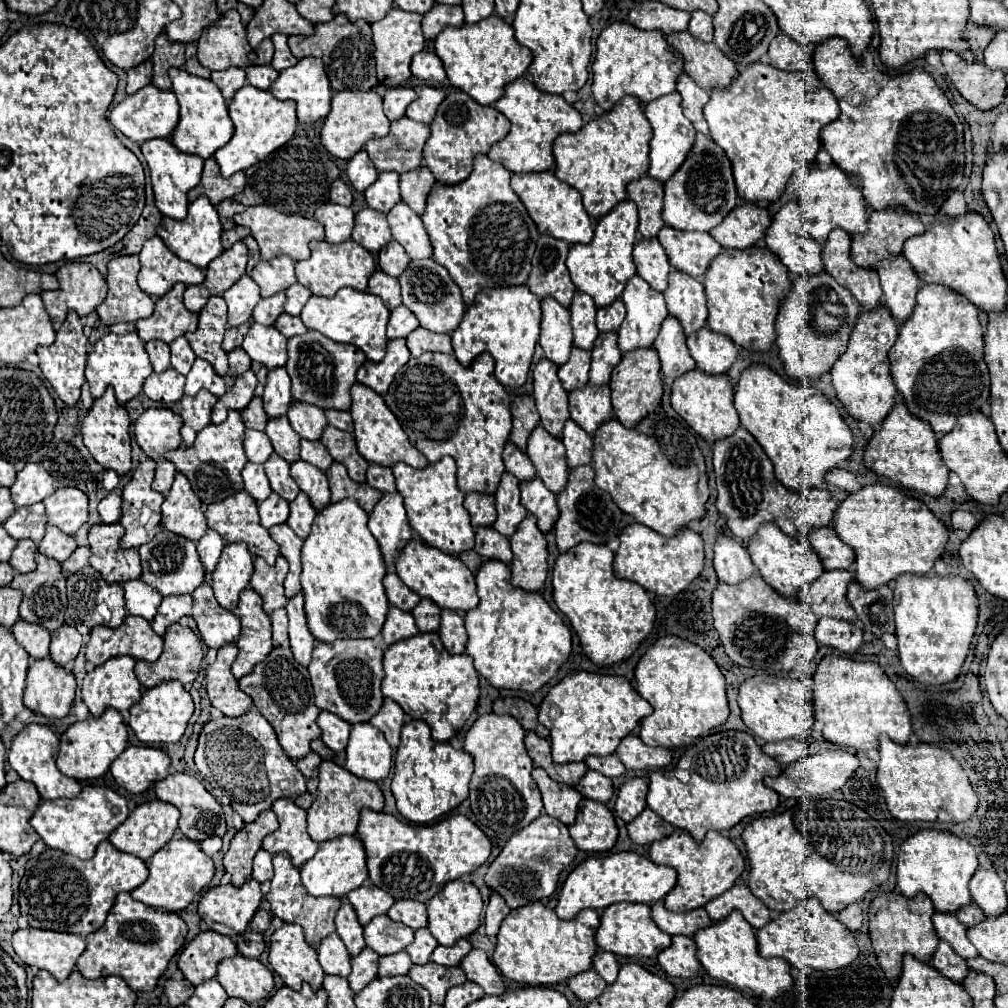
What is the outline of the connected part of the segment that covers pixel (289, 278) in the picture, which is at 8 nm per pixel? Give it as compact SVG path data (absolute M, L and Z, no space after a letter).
M278 255L270 261L260 261L250 277L260 285L260 295L270 297L280 291L286 291L290 285L296 283L294 275L294 261L290 261L286 255Z

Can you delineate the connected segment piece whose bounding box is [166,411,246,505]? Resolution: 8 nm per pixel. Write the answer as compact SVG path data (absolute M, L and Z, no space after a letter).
M230 411L228 419L224 423L206 425L198 433L194 447L178 447L174 451L168 451L166 459L172 461L184 477L188 477L188 481L190 481L192 489L196 491L196 495L200 497L200 501L210 505L216 501L224 501L226 497L244 489L242 477L240 477L240 473L246 465L242 441L244 441L244 423L242 423L238 411Z

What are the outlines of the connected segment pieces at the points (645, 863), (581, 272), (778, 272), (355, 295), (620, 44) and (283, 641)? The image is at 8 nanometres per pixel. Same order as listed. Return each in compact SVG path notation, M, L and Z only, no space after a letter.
M606 853L586 859L578 865L568 879L564 881L556 913L562 919L574 919L582 909L602 911L612 903L630 901L630 903L656 903L664 899L676 885L676 871L664 865L656 865L650 859L638 853Z
M628 199L618 203L608 215L598 219L594 239L588 245L574 245L568 251L566 267L570 271L570 279L574 287L586 295L590 295L596 307L608 307L616 299L620 299L628 279L636 275L636 267L632 261L632 249L638 241L638 213L634 203Z
M750 247L746 251L722 251L704 275L704 293L708 305L706 327L712 333L726 335L734 345L750 351L770 351L776 341L776 315L780 301L790 291L790 275L770 249Z
M340 289L334 297L314 297L312 295L308 303L304 305L300 319L308 329L322 333L336 343L350 343L362 349L370 361L378 363L382 361L386 353L388 315L390 311L384 307L382 299L378 299L376 295L370 295L366 291L360 293L354 289Z
M612 23L596 41L592 73L592 95L604 111L610 111L626 95L636 97L640 103L650 103L662 95L674 93L678 77L684 73L684 59L658 31L638 31L628 23Z
M276 609L272 615L272 633L274 633L274 645L286 647L288 645L288 617L286 609Z

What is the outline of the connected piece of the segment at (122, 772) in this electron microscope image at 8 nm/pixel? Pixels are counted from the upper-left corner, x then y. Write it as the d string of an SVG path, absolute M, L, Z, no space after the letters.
M126 747L112 763L110 773L130 793L144 793L152 783L168 777L170 757L156 747Z

